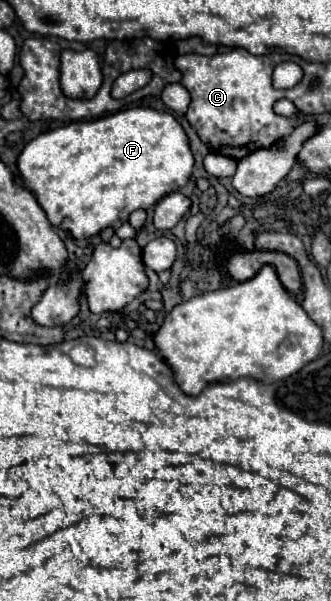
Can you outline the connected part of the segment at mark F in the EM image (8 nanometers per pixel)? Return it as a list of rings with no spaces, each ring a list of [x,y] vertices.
[[[154,108],[120,110],[98,120],[74,121],[44,132],[26,144],[18,162],[24,186],[36,194],[50,224],[68,230],[76,240],[90,238],[110,226],[122,226],[134,210],[147,210],[160,196],[182,188],[194,168],[194,156],[184,128],[170,112],[158,112]]]

